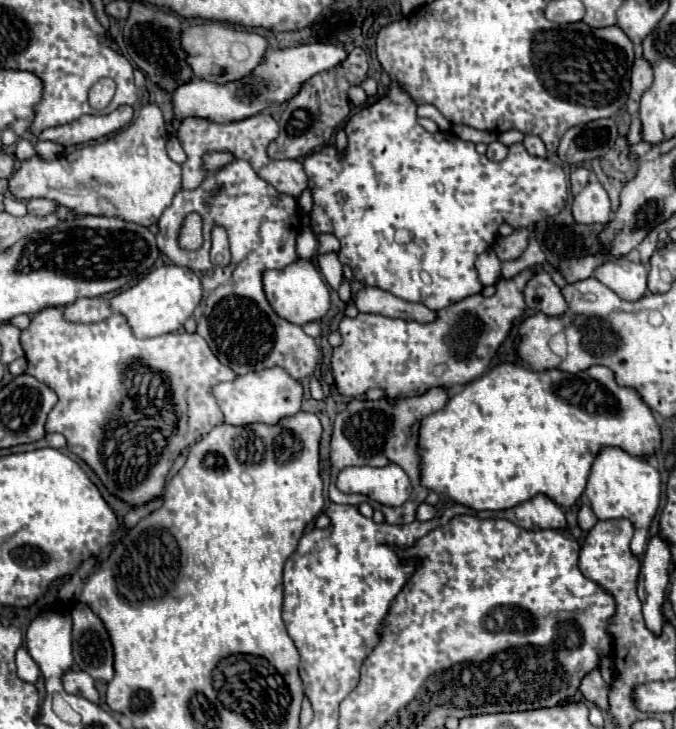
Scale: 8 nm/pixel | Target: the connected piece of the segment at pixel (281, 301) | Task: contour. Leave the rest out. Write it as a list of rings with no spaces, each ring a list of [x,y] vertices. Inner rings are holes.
[[[308,226],[298,234],[298,262],[292,262],[284,270],[264,270],[264,274],[262,274],[264,294],[270,302],[270,306],[274,308],[274,312],[280,318],[284,318],[292,324],[302,326],[306,322],[320,320],[330,308],[330,294],[328,294],[326,282],[312,262],[316,252],[318,252],[318,238],[316,238],[314,230]]]

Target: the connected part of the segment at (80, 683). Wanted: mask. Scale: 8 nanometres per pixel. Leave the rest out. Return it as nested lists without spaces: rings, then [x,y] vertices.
[[[66,670],[64,676],[62,676],[62,684],[64,684],[64,690],[68,694],[78,694],[78,696],[84,696],[84,698],[88,698],[92,702],[98,702],[96,684],[86,672],[82,672],[82,670]]]

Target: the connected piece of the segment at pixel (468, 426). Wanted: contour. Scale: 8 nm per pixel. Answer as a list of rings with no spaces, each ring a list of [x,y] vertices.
[[[506,362],[466,384],[440,412],[420,422],[420,484],[438,494],[446,490],[454,502],[472,510],[506,510],[540,492],[558,506],[572,506],[582,496],[592,460],[602,446],[620,446],[632,456],[646,456],[660,448],[660,428],[634,388],[618,386],[614,372],[598,364],[570,374],[562,370],[534,372]]]

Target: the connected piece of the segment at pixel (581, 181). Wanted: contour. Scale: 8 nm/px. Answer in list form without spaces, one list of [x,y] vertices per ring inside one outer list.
[[[578,166],[572,174],[570,174],[570,188],[574,194],[578,194],[586,184],[588,184],[588,178],[590,178],[590,172],[582,166]]]

